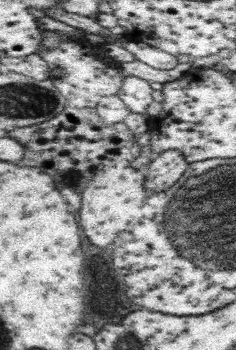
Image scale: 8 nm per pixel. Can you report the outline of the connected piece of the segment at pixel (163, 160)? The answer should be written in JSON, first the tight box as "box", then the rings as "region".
{"box":[144,149,189,193],"region":[[[169,149],[152,156],[152,161],[144,169],[144,188],[148,193],[161,192],[177,183],[188,169],[189,163],[178,149]]]}

